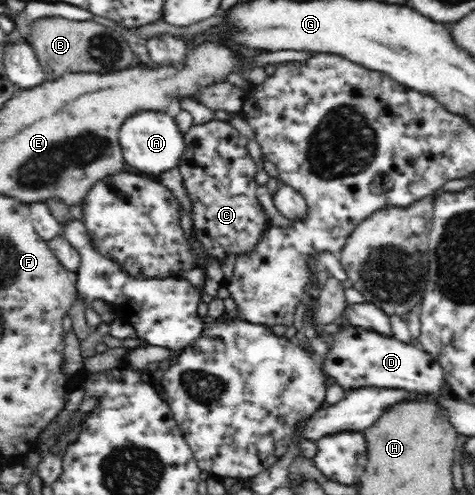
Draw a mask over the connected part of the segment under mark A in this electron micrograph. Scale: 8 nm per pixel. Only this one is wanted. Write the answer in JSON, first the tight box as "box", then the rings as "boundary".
{"box":[118,111,185,178],"boundary":[[[163,111],[137,112],[130,116],[120,127],[118,140],[127,167],[139,169],[139,173],[150,177],[158,178],[167,169],[177,167],[185,152],[184,136],[173,114]]]}

